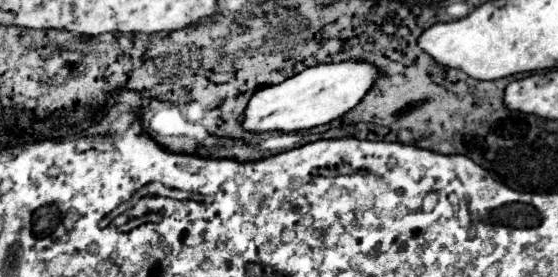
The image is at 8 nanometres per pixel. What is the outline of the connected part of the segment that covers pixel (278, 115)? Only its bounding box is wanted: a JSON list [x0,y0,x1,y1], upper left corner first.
[241,61,375,133]

